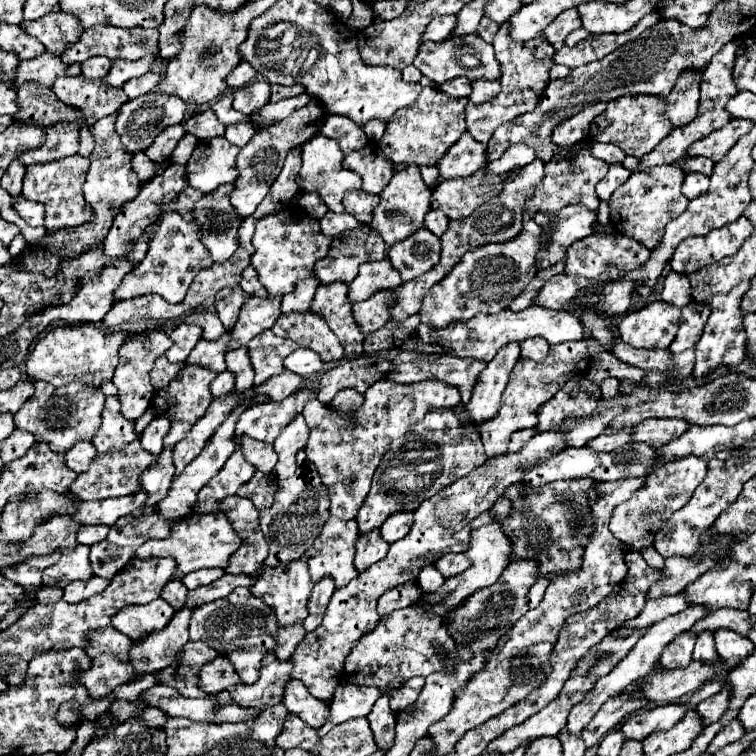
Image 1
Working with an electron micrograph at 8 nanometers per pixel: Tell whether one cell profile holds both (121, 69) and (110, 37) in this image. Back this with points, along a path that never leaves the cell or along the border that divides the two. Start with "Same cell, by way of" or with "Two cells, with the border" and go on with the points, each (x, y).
Two cells, with the border (113, 61), (116, 61), (117, 59), (134, 61), (139, 60), (140, 58), (143, 58), (147, 55), (158, 56)

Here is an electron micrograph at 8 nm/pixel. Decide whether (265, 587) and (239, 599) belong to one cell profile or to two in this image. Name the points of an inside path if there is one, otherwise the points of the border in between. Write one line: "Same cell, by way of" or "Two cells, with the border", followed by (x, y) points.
Two cells, with the border (250, 589), (250, 592), (256, 598), (261, 598), (262, 600), (264, 600), (264, 604), (267, 604), (276, 613), (276, 620), (279, 629)

